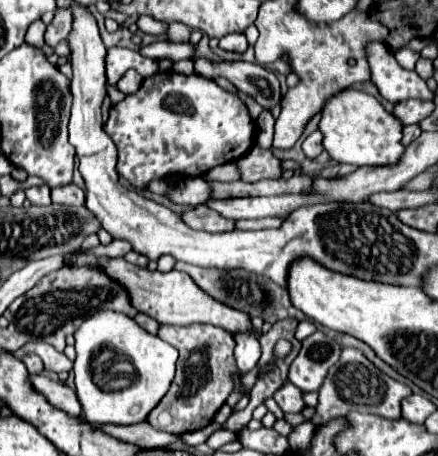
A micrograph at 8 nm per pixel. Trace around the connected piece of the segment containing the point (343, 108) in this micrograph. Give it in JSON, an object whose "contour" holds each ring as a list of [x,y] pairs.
{"contour":[[[356,89],[338,91],[324,103],[320,131],[324,135],[324,149],[338,163],[350,163],[354,167],[378,167],[396,165],[404,153],[402,123],[384,111],[384,107],[368,93]]]}

